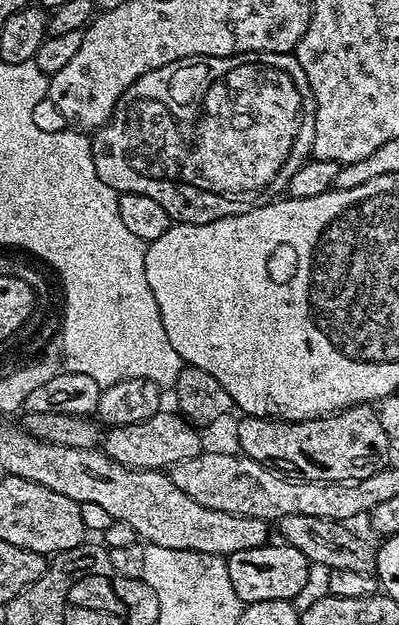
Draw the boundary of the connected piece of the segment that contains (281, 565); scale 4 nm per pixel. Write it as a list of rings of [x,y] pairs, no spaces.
[[[268,543],[249,551],[237,551],[226,558],[227,571],[239,600],[244,603],[281,599],[294,602],[298,593],[306,590],[311,579],[312,564],[297,547],[286,543]]]

